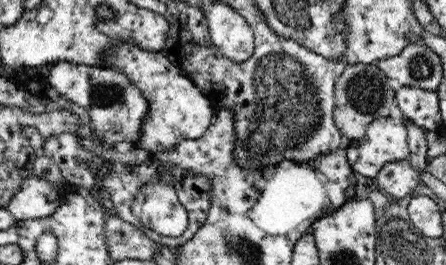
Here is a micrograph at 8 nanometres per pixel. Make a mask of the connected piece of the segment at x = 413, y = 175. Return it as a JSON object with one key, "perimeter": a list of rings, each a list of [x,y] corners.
{"perimeter":[[[408,159],[386,163],[376,177],[380,187],[397,198],[410,195],[411,191],[421,183],[420,175],[412,168]]]}

